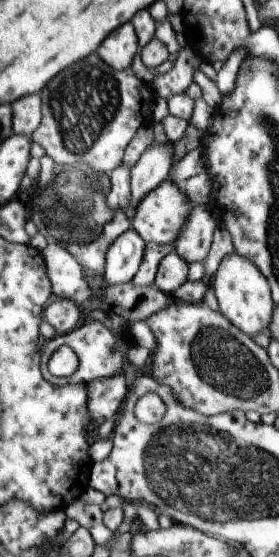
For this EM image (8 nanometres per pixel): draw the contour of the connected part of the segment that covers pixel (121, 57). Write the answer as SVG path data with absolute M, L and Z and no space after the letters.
M125 22L117 30L113 30L95 52L102 62L114 70L121 71L130 67L133 57L137 54L137 46L137 36L133 26Z

